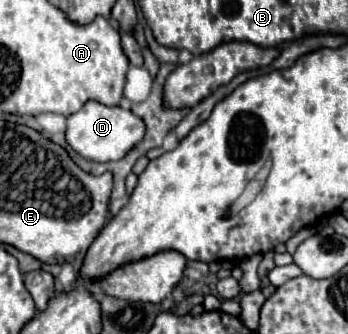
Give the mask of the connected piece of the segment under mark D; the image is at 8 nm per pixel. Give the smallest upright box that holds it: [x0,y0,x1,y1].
[65,102,145,162]

